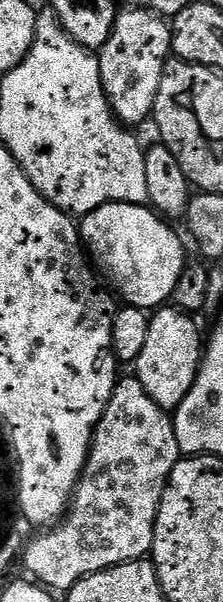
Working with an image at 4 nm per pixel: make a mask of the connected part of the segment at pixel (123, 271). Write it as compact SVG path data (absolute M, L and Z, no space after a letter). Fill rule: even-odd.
M141 203L101 205L101 209L82 216L78 224L79 238L90 262L106 282L108 279L112 283L114 294L123 298L126 306L147 309L170 300L177 277L181 277L189 262L178 233L171 227L174 226L168 220Z

